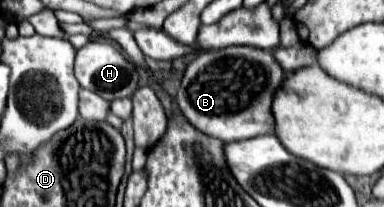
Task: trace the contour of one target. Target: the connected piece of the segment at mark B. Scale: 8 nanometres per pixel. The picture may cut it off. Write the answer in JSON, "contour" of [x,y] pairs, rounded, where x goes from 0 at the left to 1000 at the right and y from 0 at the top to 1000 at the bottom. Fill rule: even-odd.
{"contour":[[[586,227],[570,246],[529,246],[508,295],[487,314],[456,488],[477,527],[497,604],[529,623],[529,643],[539,643],[544,662],[570,662],[581,691],[607,691],[716,633],[706,507],[737,391],[742,391],[742,343],[716,295],[706,246],[669,227]]]}

